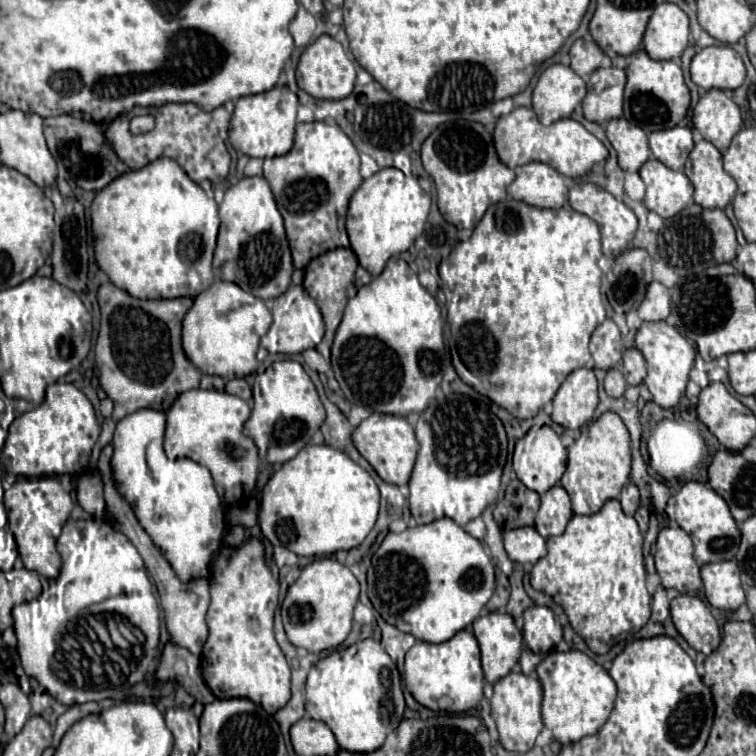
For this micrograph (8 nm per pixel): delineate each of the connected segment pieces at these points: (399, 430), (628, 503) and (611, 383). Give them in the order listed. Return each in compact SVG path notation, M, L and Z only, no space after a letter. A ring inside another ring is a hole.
M372 413L356 427L356 431L352 433L352 441L354 441L354 447L360 451L360 455L374 467L380 479L392 485L408 483L416 461L416 453L418 453L418 441L414 437L414 427L404 417Z
M632 483L624 485L624 489L620 493L620 503L622 503L622 509L626 515L634 515L636 507L640 505L640 493Z
M610 369L610 371L606 373L604 391L606 391L610 397L620 397L620 395L624 395L624 391L626 391L626 379L624 379L624 375L622 375L620 369Z

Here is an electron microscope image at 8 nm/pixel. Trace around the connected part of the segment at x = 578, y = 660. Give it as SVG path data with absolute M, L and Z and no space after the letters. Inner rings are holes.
M550 651L536 667L536 675L544 689L542 699L542 721L552 731L554 739L562 745L580 741L586 735L594 735L608 719L614 699L616 685L608 671L594 663L582 651Z

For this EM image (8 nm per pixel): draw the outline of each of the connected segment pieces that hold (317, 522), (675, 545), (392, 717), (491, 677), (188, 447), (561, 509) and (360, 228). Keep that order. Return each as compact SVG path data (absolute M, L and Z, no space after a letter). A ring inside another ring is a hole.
M306 445L294 459L284 463L266 483L262 491L258 523L264 537L272 545L286 547L302 557L332 555L340 549L348 551L366 539L366 535L370 533L378 519L378 503L380 493L374 479L346 453L332 449L328 445Z
M664 527L658 533L656 539L656 571L662 579L662 585L666 589L676 589L678 593L696 593L702 587L700 581L700 567L696 565L694 557L694 547L692 547L692 539L686 531L682 531L680 527Z
M364 639L346 649L332 651L308 673L306 711L312 719L322 721L332 729L340 749L352 753L380 749L386 735L402 721L404 709L406 703L396 663L374 639Z
M492 611L474 621L474 635L482 651L482 669L486 683L506 677L522 653L522 633L508 613Z
M216 389L184 391L166 411L164 451L168 459L188 457L208 467L222 501L228 505L242 503L252 493L258 479L258 447L252 439L242 435L242 425L248 417L248 403L236 395Z
M554 485L542 495L542 505L536 513L536 529L544 539L552 535L562 535L570 517L572 507L568 493L560 485Z
M386 167L376 175L364 179L350 199L346 229L350 247L358 263L370 273L380 275L392 255L408 251L408 247L422 235L430 211L430 193L426 193L416 177L406 177L400 169Z

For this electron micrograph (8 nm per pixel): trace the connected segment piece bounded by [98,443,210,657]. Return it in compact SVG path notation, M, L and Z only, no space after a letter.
M108 443L98 459L98 473L102 475L104 481L104 497L106 497L106 507L112 513L112 517L118 521L116 529L122 531L124 535L128 535L128 539L132 539L132 543L136 543L136 549L140 551L148 573L154 577L160 599L162 599L162 607L166 611L166 625L168 625L168 633L172 637L174 643L178 643L180 647L186 647L192 655L200 655L206 639L208 639L208 627L206 627L206 611L208 611L208 603L210 603L210 593L208 593L208 581L204 577L198 579L190 579L190 581L180 581L180 577L174 573L174 569L170 567L170 563L164 559L164 555L156 549L156 545L152 543L152 539L146 535L146 531L140 527L138 519L134 517L132 505L116 491L114 479L112 479L112 467L110 467L110 459L112 459L112 443Z

